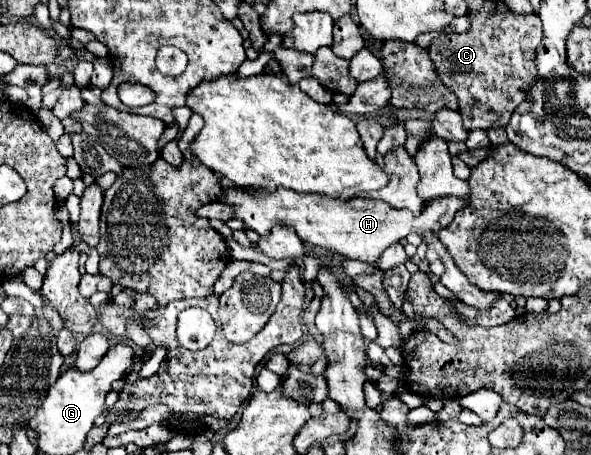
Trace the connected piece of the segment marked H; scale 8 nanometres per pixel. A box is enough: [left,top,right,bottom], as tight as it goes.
[216,188,464,264]

